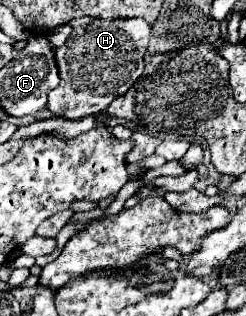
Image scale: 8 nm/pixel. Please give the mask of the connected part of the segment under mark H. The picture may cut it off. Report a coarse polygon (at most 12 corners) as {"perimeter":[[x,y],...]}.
{"perimeter":[[95,19],[55,51],[47,107],[81,119],[141,77],[151,25]]}

